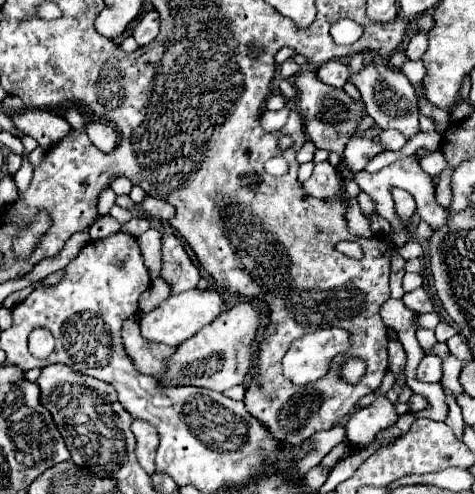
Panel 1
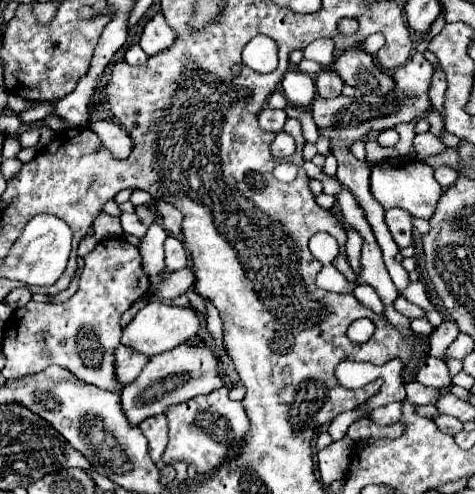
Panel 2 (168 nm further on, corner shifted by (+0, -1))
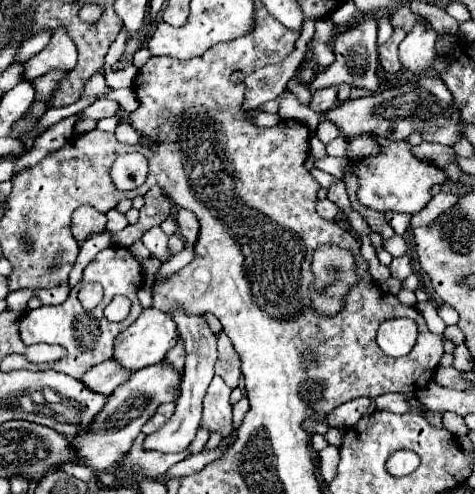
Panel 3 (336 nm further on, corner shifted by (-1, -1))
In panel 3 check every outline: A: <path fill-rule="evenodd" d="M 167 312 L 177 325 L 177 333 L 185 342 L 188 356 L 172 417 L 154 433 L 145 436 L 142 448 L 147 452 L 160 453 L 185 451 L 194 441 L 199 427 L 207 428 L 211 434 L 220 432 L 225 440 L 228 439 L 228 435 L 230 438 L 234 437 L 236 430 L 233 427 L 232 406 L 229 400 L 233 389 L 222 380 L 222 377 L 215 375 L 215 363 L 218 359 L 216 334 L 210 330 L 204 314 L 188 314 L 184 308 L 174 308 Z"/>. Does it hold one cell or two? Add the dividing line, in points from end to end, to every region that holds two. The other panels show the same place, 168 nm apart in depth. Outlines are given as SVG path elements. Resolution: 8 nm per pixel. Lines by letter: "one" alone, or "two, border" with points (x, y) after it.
A: two, border (215, 376), (211, 379), (205, 392), (202, 402), (200, 426)

